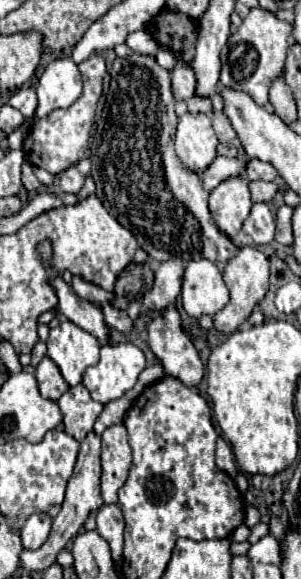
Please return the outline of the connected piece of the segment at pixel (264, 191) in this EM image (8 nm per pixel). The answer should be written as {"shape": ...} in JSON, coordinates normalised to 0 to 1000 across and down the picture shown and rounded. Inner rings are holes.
{"shape":[[[834,313],[827,316],[827,330],[834,330],[834,347],[860,351],[860,347],[900,347],[920,333],[920,320],[914,316],[887,316],[887,313]]]}

